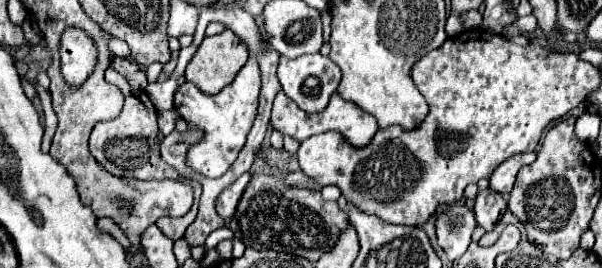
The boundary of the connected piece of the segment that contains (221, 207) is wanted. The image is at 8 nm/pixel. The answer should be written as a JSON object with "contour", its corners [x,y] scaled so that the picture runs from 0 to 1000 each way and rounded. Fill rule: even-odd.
{"contour":[[[405,646],[402,660],[392,668],[392,683],[385,683],[382,698],[375,698],[375,713],[369,713],[369,728],[362,728],[362,743],[359,743],[359,787],[362,787],[362,802],[369,817],[382,817],[389,802],[389,780],[392,780],[392,765],[399,750],[399,735],[402,735],[412,675],[415,675],[415,646]]]}

